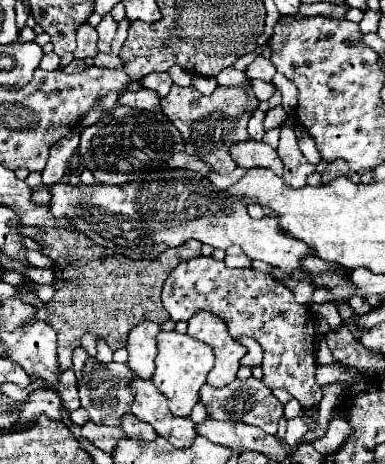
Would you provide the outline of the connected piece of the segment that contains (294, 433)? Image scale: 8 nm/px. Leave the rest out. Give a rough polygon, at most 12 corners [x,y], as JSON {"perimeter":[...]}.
{"perimeter":[[303,415],[287,421],[285,443],[297,445],[309,429]]}

